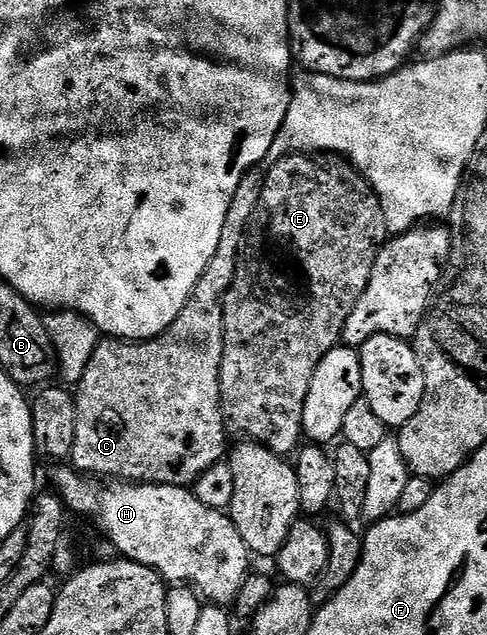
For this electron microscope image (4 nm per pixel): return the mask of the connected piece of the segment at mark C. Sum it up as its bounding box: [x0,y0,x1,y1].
[70,168,265,487]

